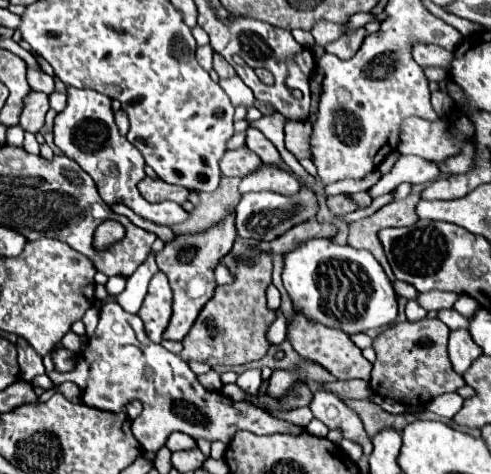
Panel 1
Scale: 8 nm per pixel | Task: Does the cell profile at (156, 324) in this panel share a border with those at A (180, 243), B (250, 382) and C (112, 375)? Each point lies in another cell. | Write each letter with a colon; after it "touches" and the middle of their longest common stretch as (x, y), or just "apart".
A: touches (172, 300)
B: apart
C: touches (145, 331)

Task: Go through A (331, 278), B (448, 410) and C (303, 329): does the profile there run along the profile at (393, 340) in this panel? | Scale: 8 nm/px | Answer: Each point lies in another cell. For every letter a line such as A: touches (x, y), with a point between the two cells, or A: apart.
A: touches (386, 326)
B: touches (439, 395)
C: touches (370, 372)

